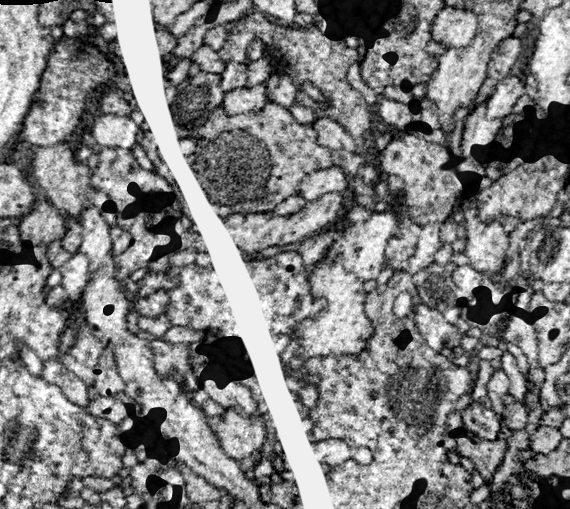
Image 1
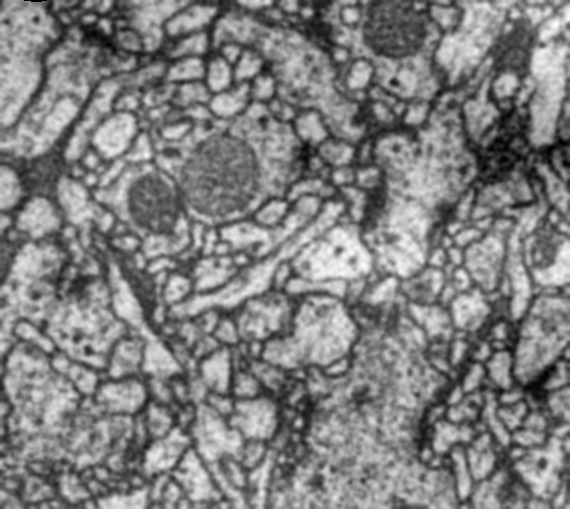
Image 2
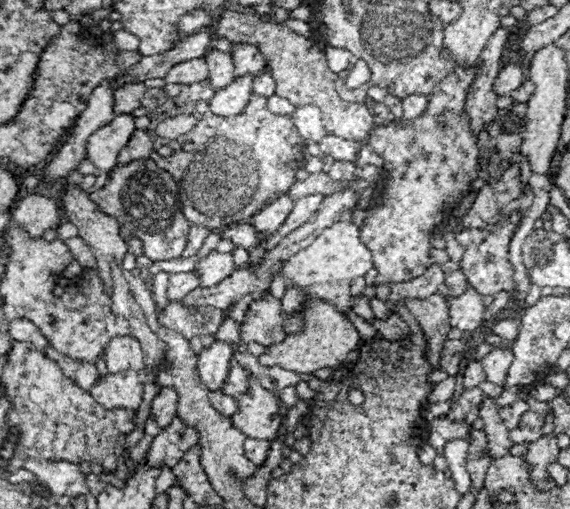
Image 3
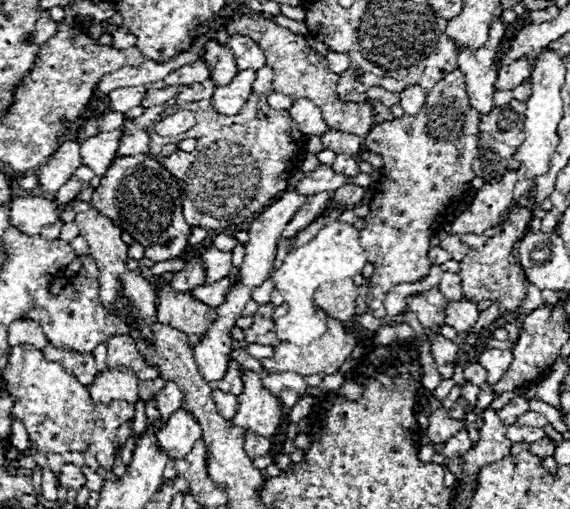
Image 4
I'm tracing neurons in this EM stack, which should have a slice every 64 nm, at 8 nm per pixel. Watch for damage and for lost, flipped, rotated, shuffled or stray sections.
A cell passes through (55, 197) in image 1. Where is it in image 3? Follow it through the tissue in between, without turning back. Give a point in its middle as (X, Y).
(101, 232)

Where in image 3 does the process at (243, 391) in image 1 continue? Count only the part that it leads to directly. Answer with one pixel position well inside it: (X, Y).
(214, 363)

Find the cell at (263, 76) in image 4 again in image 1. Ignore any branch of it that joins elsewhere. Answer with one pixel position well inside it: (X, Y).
(281, 90)

